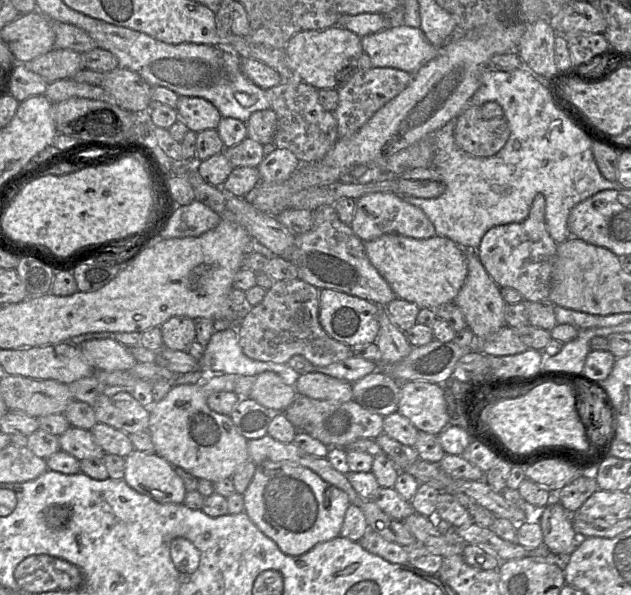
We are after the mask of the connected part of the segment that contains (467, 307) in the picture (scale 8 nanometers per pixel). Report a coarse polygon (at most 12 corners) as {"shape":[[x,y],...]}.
{"shape":[[474,251],[454,302],[477,339],[506,326],[500,287]]}

